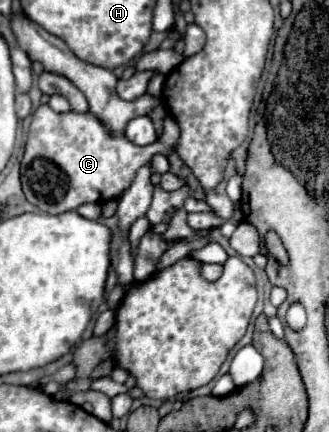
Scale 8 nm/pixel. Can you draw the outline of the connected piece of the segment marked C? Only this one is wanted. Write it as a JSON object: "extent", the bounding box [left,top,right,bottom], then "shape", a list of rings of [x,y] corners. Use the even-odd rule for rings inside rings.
{"extent":[20,105,180,215],"shape":[[[40,105],[32,115],[32,125],[28,131],[26,151],[20,163],[20,179],[22,179],[22,191],[28,199],[28,203],[36,205],[42,213],[58,215],[66,211],[74,211],[84,203],[104,203],[108,199],[120,199],[120,195],[132,185],[136,171],[148,161],[160,153],[168,155],[172,149],[176,149],[180,139],[180,127],[174,117],[166,117],[164,123],[164,135],[156,139],[154,143],[140,147],[130,143],[126,137],[114,137],[108,127],[94,115],[94,113],[56,113],[48,105]]]}

